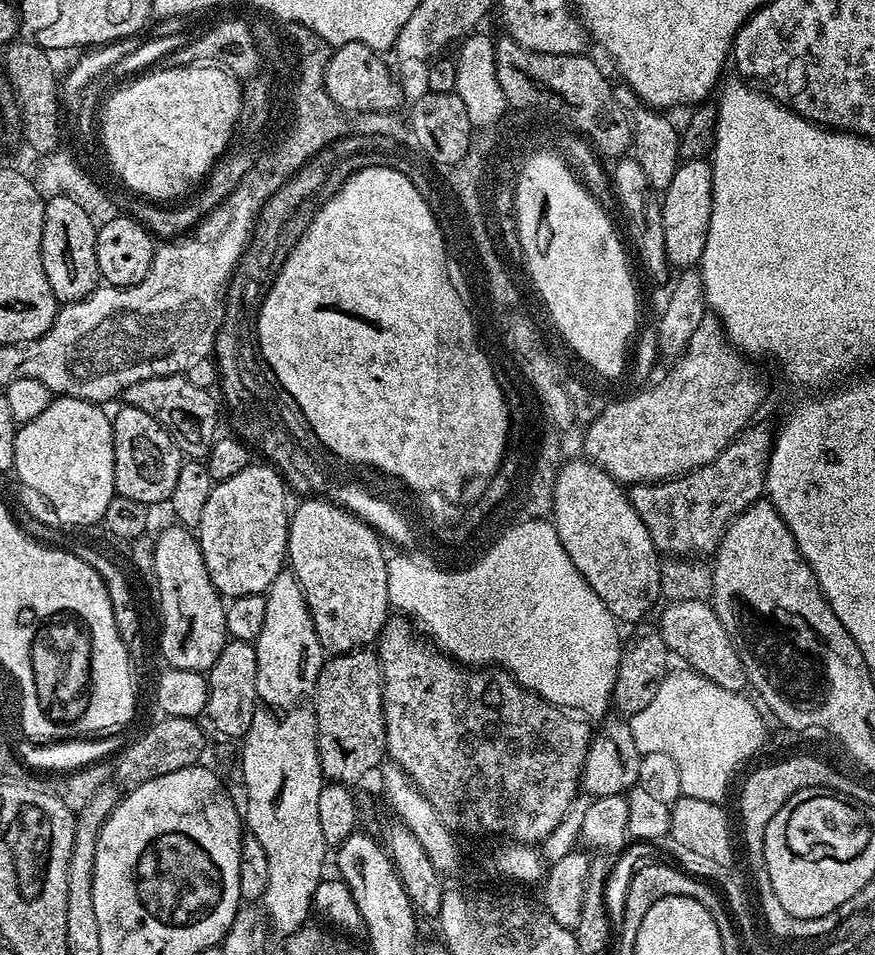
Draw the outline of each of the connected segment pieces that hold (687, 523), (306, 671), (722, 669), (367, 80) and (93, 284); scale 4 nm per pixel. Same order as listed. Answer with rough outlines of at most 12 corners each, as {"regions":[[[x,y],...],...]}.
{"regions":[[[753,422],[706,466],[634,484],[657,553],[715,553],[765,495],[773,429]],[[282,570],[255,640],[246,828],[262,901],[291,934],[314,908],[315,683],[326,653]],[[708,600],[663,605],[669,653],[731,692],[749,687]],[[362,42],[331,49],[323,88],[337,109],[392,112],[393,69]],[[72,196],[44,206],[42,266],[57,301],[101,287],[97,226]]]}

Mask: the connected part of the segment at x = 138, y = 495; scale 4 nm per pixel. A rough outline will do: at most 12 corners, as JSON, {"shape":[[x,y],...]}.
{"shape":[[135,406],[111,417],[117,493],[171,501],[182,463]]}

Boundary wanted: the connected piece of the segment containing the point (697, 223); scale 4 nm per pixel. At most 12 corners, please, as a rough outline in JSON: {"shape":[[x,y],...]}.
{"shape":[[683,161],[662,194],[669,265],[699,265],[711,163]]}

